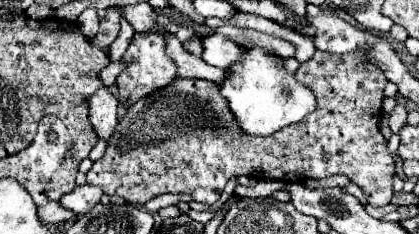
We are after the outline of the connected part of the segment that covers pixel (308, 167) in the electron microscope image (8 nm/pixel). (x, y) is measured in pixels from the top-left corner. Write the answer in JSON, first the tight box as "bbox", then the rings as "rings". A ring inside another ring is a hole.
{"bbox":[86,50,394,206],"rings":[[[316,50],[314,56],[304,62],[294,76],[314,92],[318,108],[302,122],[286,126],[284,130],[268,138],[248,136],[238,128],[226,100],[220,94],[218,84],[208,80],[176,80],[168,88],[150,94],[144,100],[138,100],[126,112],[126,116],[118,122],[114,136],[108,140],[106,154],[86,172],[86,184],[100,186],[106,196],[120,196],[130,204],[144,204],[150,198],[166,192],[188,194],[196,202],[214,204],[232,176],[248,176],[254,180],[302,182],[308,178],[326,178],[332,174],[342,174],[362,188],[370,206],[390,204],[394,194],[394,160],[378,128],[384,100],[382,90],[388,82],[386,76],[376,66],[362,64],[362,56],[358,52],[337,55],[320,50]]]}

